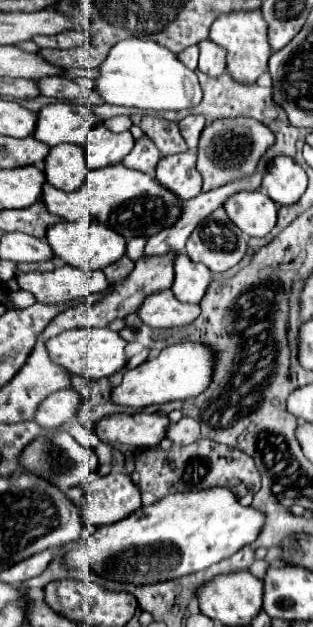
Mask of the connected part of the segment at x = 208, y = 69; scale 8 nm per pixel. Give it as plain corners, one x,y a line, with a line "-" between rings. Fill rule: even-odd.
204,39
198,43
200,47
200,63
198,63
198,69
206,75
212,75
212,77
218,77
226,71
226,51
212,43
212,39

